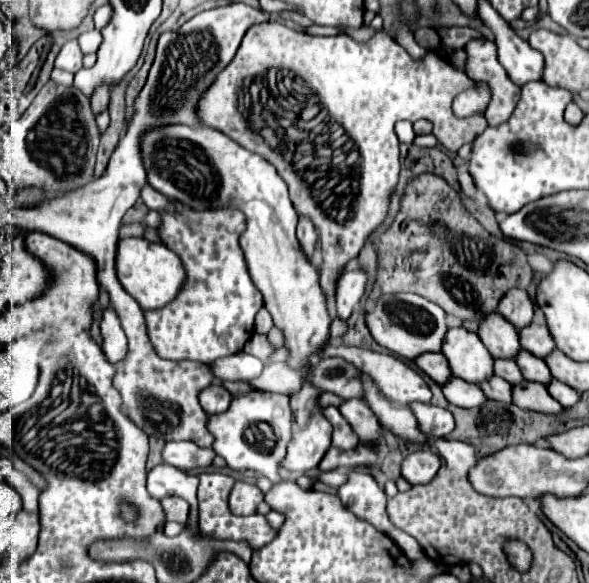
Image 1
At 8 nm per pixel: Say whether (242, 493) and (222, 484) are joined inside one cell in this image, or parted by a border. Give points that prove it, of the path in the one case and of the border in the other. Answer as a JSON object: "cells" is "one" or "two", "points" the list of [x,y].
{"cells":"two","points":[[237,479],[229,497],[230,511],[237,516],[254,516],[257,514]]}

